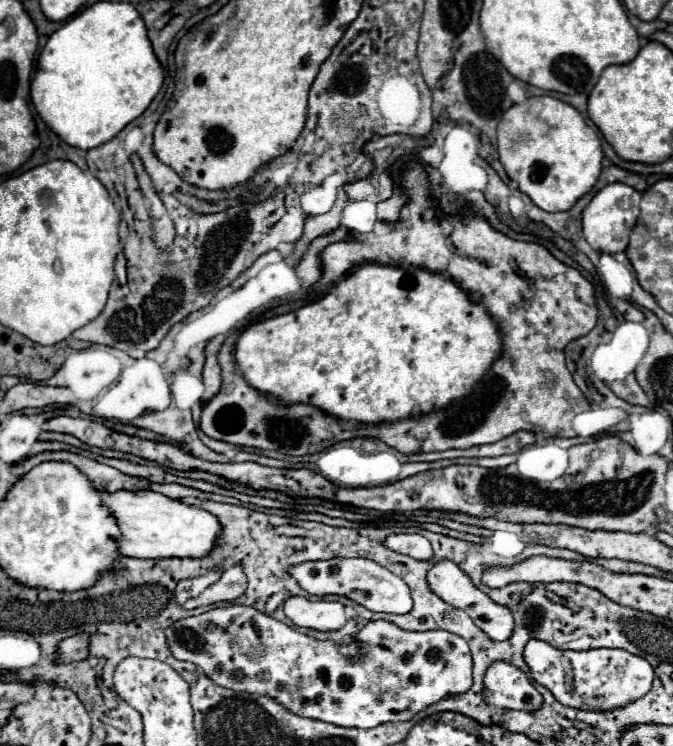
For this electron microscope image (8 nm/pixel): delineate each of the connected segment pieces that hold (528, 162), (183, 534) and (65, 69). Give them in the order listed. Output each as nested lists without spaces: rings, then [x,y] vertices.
[[[550,95],[530,97],[530,99],[526,99],[526,101],[520,103],[520,105],[512,105],[512,107],[502,115],[502,119],[500,119],[500,123],[498,123],[498,153],[500,153],[500,161],[502,161],[502,165],[504,165],[506,173],[508,173],[508,177],[510,177],[512,181],[516,181],[516,183],[518,183],[518,189],[520,189],[522,193],[526,193],[526,195],[532,199],[532,203],[538,205],[538,207],[544,209],[544,211],[568,211],[584,193],[588,193],[588,191],[594,187],[594,183],[598,181],[598,175],[600,175],[600,171],[602,171],[602,157],[604,157],[604,155],[602,155],[602,147],[600,147],[600,137],[598,137],[598,133],[586,123],[586,119],[584,119],[572,105],[568,105],[568,103],[564,103],[564,101],[556,99],[556,97],[550,97]]]
[[[114,491],[102,499],[108,513],[120,527],[118,551],[124,557],[162,559],[162,557],[204,557],[216,545],[220,523],[200,507],[184,505],[154,491]]]
[[[98,1],[54,31],[44,45],[38,69],[32,79],[32,103],[42,121],[68,145],[94,149],[116,137],[130,121],[140,117],[158,95],[164,81],[164,67],[154,55],[146,25],[132,3]]]

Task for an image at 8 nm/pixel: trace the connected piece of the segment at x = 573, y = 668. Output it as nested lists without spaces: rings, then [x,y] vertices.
[[[532,639],[524,649],[524,661],[536,683],[544,685],[562,705],[576,709],[606,711],[624,707],[630,701],[646,695],[652,687],[652,665],[622,649],[588,649],[588,651],[560,651],[544,641]]]

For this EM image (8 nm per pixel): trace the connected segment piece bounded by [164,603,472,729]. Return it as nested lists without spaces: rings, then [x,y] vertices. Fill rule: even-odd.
[[[230,603],[202,615],[180,619],[166,627],[164,635],[176,659],[194,663],[216,685],[234,691],[268,695],[300,717],[310,717],[340,727],[365,729],[388,721],[408,721],[428,705],[448,695],[460,695],[472,685],[472,657],[468,643],[462,637],[442,629],[412,633],[386,621],[374,621],[354,635],[354,641],[358,643],[342,643],[338,653],[338,645],[334,641],[312,639],[254,607]],[[358,645],[362,645],[362,657],[358,661],[346,661],[342,655],[356,657]]]

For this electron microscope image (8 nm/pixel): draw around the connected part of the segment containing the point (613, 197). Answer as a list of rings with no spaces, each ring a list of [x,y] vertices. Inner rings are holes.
[[[610,183],[604,189],[600,189],[582,211],[584,239],[600,253],[614,255],[614,253],[626,251],[628,237],[638,217],[640,217],[640,193],[634,187],[628,187],[624,183]]]

